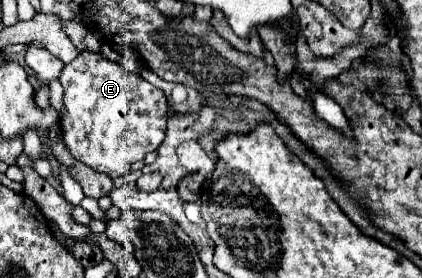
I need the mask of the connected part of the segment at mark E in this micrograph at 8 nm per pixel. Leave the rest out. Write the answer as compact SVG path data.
M81 52L61 72L67 114L59 120L63 142L71 154L111 178L125 176L129 166L159 148L165 138L167 98L161 88L149 84L139 74L125 72L117 62L105 60L97 52Z

